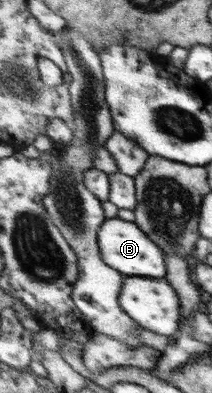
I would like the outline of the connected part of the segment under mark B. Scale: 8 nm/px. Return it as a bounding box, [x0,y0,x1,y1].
[100,218,166,278]

